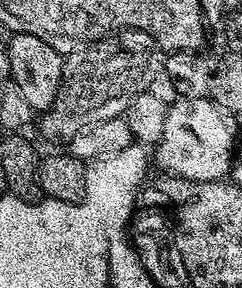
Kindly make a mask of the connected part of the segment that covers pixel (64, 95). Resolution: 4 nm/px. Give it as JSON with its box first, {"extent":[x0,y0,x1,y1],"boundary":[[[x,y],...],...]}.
{"extent":[38,28,161,142],"boundary":[[[125,28],[118,34],[108,34],[102,40],[96,40],[94,44],[76,47],[63,61],[63,85],[59,87],[53,106],[38,117],[39,128],[51,140],[70,142],[73,134],[81,130],[81,126],[85,126],[92,117],[104,111],[102,108],[106,104],[106,115],[123,116],[130,103],[139,94],[148,91],[158,76],[161,76],[160,46],[153,37],[136,28]]]}

